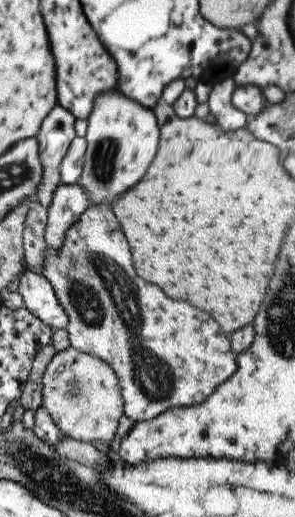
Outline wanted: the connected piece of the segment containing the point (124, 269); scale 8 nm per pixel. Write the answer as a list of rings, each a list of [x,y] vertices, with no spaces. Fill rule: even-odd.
[[[103,204],[85,209],[65,230],[61,246],[57,250],[46,248],[38,274],[47,279],[67,315],[68,345],[105,361],[117,377],[123,414],[134,422],[147,421],[169,408],[201,403],[235,372],[237,355],[231,351],[227,335],[219,331],[209,315],[183,301],[167,299],[155,285],[135,275],[127,241],[111,211]]]

